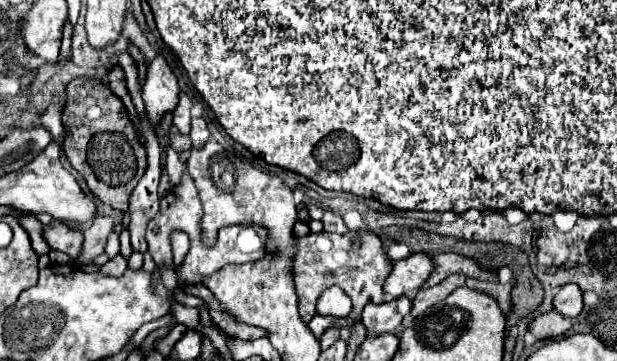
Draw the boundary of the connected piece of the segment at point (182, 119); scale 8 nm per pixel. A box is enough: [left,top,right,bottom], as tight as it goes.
[173,92,191,134]

